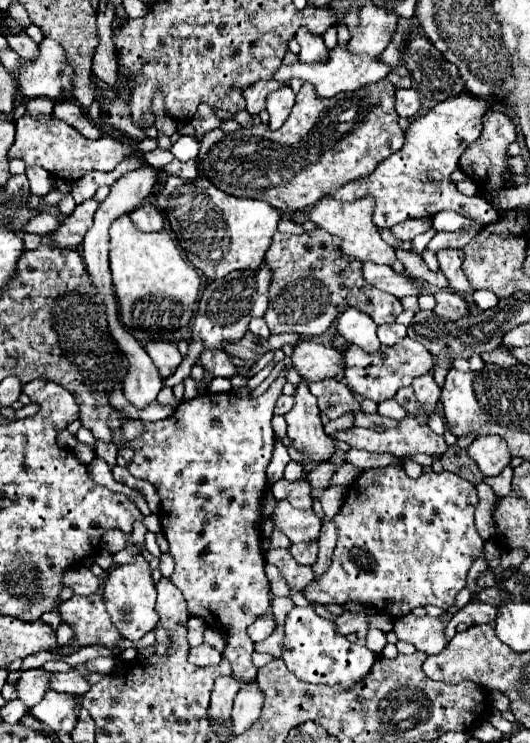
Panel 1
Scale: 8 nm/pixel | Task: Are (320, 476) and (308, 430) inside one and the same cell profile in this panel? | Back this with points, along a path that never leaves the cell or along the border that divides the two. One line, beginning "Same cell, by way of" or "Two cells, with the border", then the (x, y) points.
Two cells, with the border (306, 476), (308, 476), (308, 474), (316, 466), (319, 466), (322, 462), (327, 462), (330, 460)

